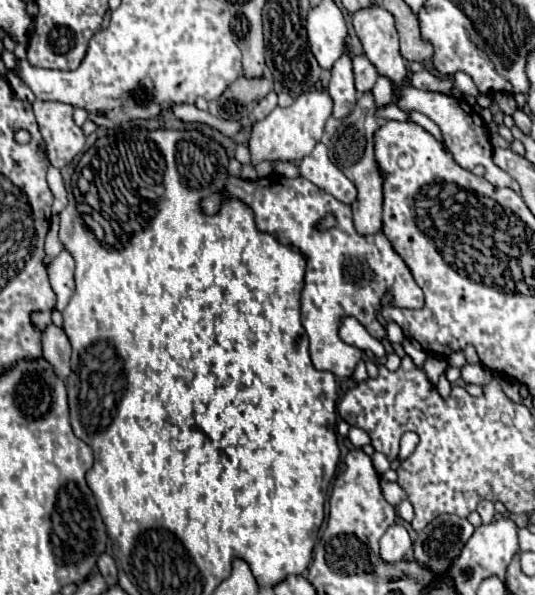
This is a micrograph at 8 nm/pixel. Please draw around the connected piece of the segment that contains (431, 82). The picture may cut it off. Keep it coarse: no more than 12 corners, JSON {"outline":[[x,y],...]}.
{"outline":[[427,70],[409,76],[409,86],[447,94],[453,80]]}

